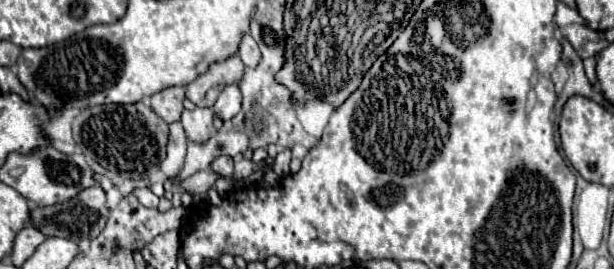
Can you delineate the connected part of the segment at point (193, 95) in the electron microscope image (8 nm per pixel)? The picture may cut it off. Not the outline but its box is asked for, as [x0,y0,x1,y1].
[187,55,245,107]

